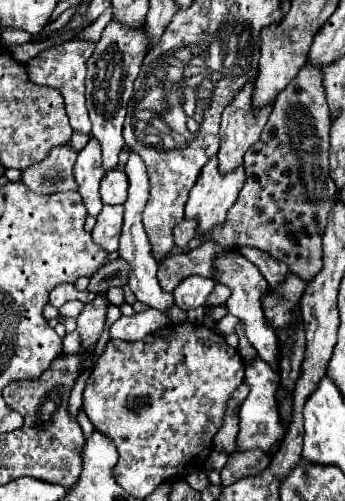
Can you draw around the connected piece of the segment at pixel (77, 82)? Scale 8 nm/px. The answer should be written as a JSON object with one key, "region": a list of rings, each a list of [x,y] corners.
{"region":[[[74,38],[74,40],[68,40],[60,46],[48,48],[26,62],[30,82],[34,82],[38,86],[56,88],[64,96],[66,112],[70,116],[70,126],[78,132],[84,132],[84,134],[90,134],[90,118],[88,118],[86,96],[84,96],[84,78],[86,78],[86,62],[88,62],[90,54],[94,52],[94,46],[96,46],[96,42],[92,42],[92,40]]]}

